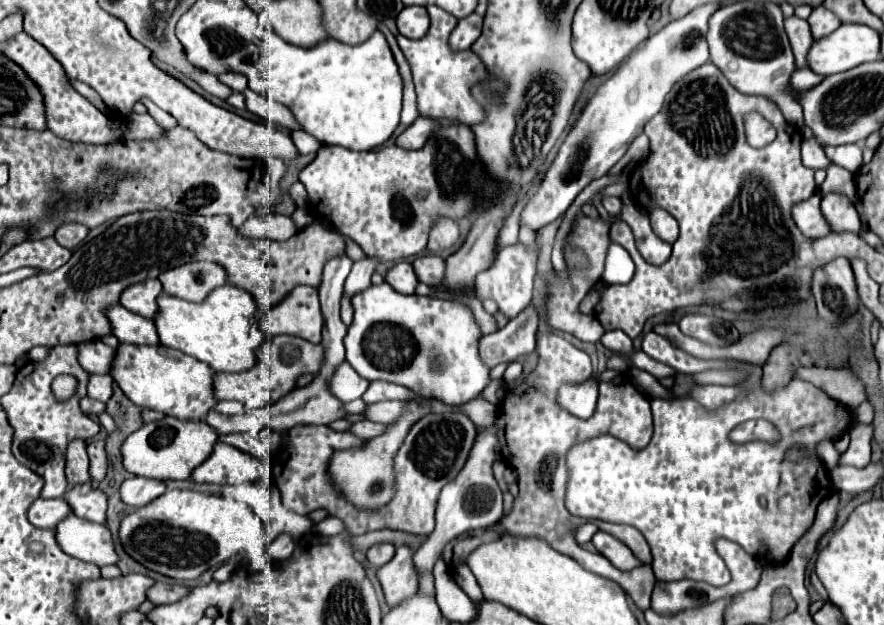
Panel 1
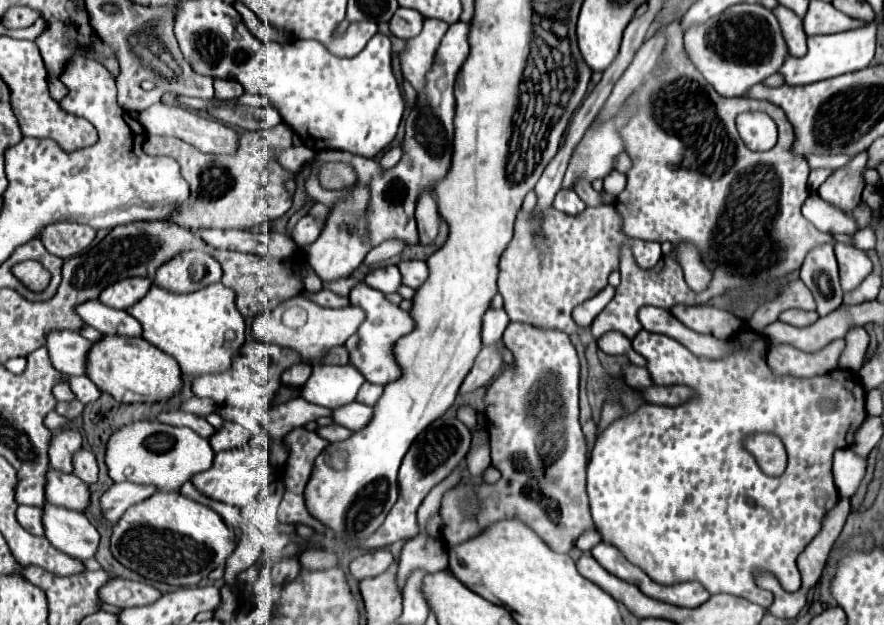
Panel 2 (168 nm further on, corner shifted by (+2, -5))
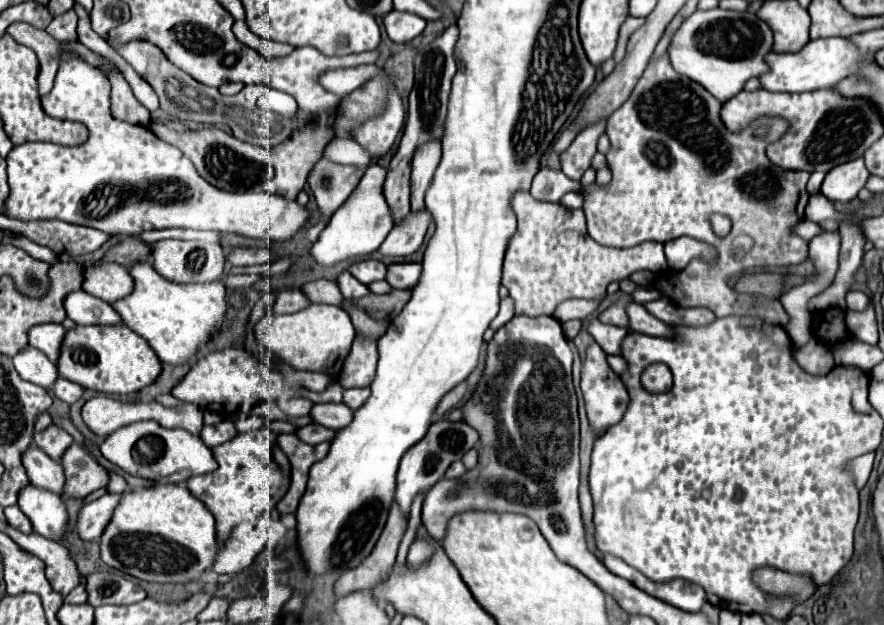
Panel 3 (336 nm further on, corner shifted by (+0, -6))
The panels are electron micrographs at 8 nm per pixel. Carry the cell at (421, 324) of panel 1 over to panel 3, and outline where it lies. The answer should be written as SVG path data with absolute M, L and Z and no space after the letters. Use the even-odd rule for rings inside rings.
M344 271L340 277L338 277L338 287L342 291L342 295L346 299L352 299L352 301L358 301L366 295L370 295L370 289L364 287L356 277L352 277L348 271Z

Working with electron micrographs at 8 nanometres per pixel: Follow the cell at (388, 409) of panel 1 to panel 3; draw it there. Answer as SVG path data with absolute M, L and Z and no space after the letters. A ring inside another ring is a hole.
M320 403L312 407L312 419L328 429L344 429L352 423L354 411L344 403Z

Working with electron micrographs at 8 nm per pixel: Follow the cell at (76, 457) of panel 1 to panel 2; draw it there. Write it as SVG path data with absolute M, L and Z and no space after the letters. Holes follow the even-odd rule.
M58 430L50 438L48 458L50 466L58 468L60 472L70 474L72 472L72 454L80 450L82 436L76 430Z

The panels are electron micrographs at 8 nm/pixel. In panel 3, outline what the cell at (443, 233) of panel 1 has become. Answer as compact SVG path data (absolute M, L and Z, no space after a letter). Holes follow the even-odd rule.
M430 141L414 153L414 161L412 161L412 211L426 209L424 195L432 183L432 177L434 177L438 163L440 163L440 157L442 157L442 151L440 151L438 141Z

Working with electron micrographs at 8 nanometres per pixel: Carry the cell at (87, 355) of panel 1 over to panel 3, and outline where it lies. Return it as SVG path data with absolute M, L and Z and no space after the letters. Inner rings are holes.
M58 323L34 325L28 333L30 345L40 349L54 365L60 359L60 345L64 343L64 337L66 337L66 329Z

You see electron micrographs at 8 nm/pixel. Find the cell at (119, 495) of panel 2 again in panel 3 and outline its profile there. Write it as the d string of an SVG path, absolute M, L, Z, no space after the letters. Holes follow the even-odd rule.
M128 487L128 489L122 491L122 493L106 493L104 497L100 497L100 499L96 499L96 501L84 505L82 511L80 511L80 517L78 517L78 523L76 523L74 531L76 531L82 539L88 539L88 541L90 541L90 539L98 539L98 537L104 533L108 521L112 519L112 513L114 513L116 505L120 505L122 497L124 497L126 493L130 493L130 491L132 491L132 489Z

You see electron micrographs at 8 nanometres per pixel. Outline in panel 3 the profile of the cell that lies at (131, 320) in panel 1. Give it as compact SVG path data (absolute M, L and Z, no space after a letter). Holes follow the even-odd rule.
M82 289L64 299L64 309L76 325L122 325L120 315L112 309L112 305L84 293Z

